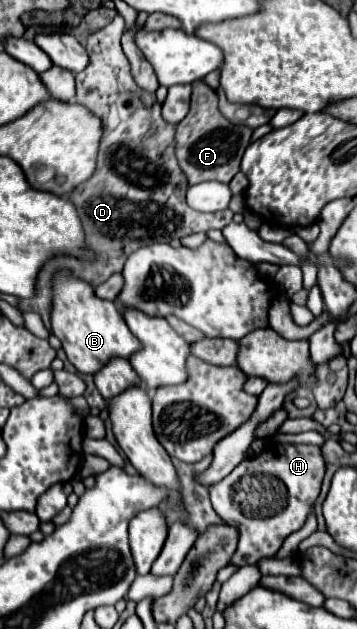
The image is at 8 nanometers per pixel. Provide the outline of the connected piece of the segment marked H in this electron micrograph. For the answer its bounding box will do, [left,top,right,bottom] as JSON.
[208,441,324,565]

